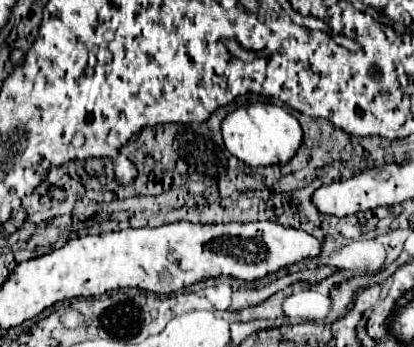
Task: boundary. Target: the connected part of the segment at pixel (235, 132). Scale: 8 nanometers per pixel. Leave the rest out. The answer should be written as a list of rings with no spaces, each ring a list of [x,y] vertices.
[[[251,103],[245,107],[239,107],[237,111],[229,113],[223,121],[223,141],[225,147],[245,165],[259,167],[259,165],[277,165],[277,163],[289,163],[293,155],[297,153],[299,145],[303,143],[303,129],[299,121],[287,113],[285,109],[277,105],[265,105],[265,103]]]

